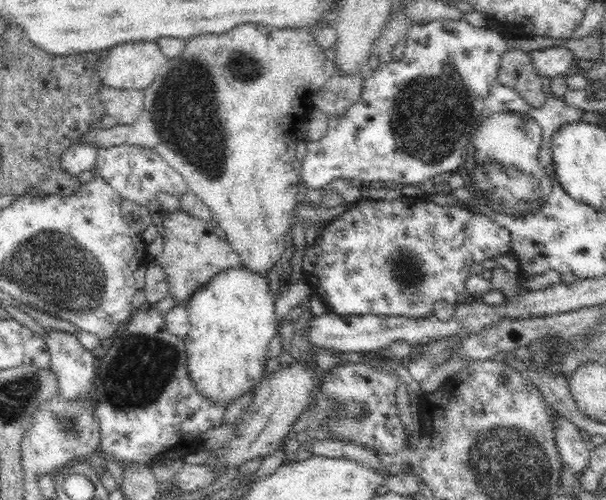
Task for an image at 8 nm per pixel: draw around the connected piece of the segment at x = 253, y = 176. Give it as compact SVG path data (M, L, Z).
M244 23L244 25L237 25L234 29L220 35L198 34L186 40L184 51L180 55L167 60L160 67L155 80L143 91L143 112L134 123L130 125L118 124L109 129L94 126L93 130L83 133L83 139L99 145L100 148L128 144L148 147L156 151L170 167L173 167L184 178L189 191L195 193L210 208L214 219L219 223L219 227L228 236L227 243L230 243L230 246L241 257L243 267L252 270L252 272L258 272L258 274L266 274L266 271L270 271L274 267L280 259L280 255L286 250L288 234L295 225L296 209L305 189L301 182L300 170L295 162L296 145L301 138L301 119L310 115L310 112L315 108L314 97L326 85L326 82L336 74L334 62L324 56L324 50L325 48L316 43L311 30L306 28L270 29L262 27L262 25L246 25Z

